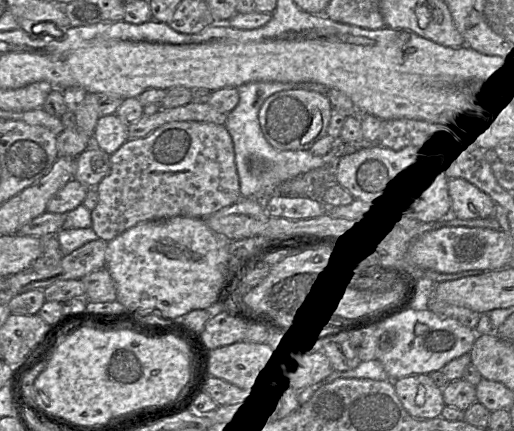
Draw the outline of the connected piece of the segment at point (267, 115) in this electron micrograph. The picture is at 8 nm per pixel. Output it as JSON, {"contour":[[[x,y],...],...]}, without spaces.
{"contour":[[[292,89],[277,92],[262,104],[258,119],[264,137],[277,150],[310,150],[319,139],[327,135],[332,106],[326,95],[315,91]]]}

